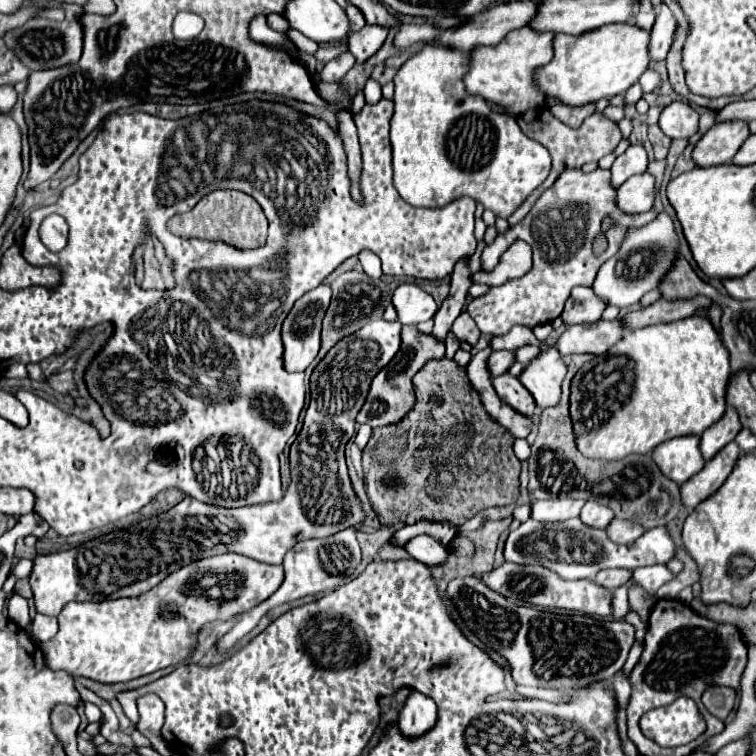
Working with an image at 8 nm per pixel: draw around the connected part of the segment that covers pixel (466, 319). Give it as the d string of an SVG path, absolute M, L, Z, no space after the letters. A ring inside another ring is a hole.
M462 311L458 315L458 319L452 325L452 331L460 341L468 341L470 345L476 345L478 337L480 337L480 329L476 327L476 323L472 323L472 317L466 311Z

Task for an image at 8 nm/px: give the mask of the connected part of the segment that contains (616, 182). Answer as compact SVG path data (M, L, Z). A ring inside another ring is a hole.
M630 145L612 165L612 187L620 187L628 177L644 173L648 167L648 155L642 145Z

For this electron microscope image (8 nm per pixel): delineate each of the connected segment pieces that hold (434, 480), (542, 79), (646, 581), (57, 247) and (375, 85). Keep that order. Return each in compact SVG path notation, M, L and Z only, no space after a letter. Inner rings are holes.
M430 359L416 375L414 375L414 389L416 389L416 405L414 409L398 423L394 425L386 425L386 427L376 427L372 429L372 437L362 453L362 467L364 467L364 483L366 483L366 493L370 497L370 503L378 515L378 519L384 523L384 525L392 525L392 523L414 523L418 519L434 519L434 521L452 521L456 527L462 527L470 517L474 517L478 511L486 509L486 507L494 507L494 505L508 505L512 503L512 499L520 495L520 481L518 481L518 475L520 475L520 461L516 459L514 451L512 451L512 445L514 445L514 435L508 433L502 425L498 425L494 419L490 419L490 415L486 413L476 389L472 387L468 375L466 375L466 369L460 367L458 363L454 363L452 359Z
M612 23L584 35L562 35L554 39L554 59L536 71L540 91L568 105L584 105L602 97L626 93L650 63L650 33L632 23Z
M652 565L652 567L642 567L636 569L632 579L642 585L646 591L656 593L664 583L668 583L674 577L674 573L666 565Z
M51 214L42 221L39 235L41 241L50 251L58 253L68 243L68 225L60 215Z
M372 77L366 81L366 85L364 85L364 95L366 95L366 103L368 105L374 105L374 103L378 103L380 99L382 99L382 91L380 91L380 83L378 81L374 81Z

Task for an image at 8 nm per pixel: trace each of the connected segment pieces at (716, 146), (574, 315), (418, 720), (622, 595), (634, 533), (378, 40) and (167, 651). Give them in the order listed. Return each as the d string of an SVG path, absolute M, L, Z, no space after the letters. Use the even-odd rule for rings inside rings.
M734 119L728 123L716 123L696 143L692 151L692 159L700 167L730 163L732 157L742 147L742 143L748 139L748 135L750 135L750 129L748 129L748 123L744 121Z
M574 287L572 295L566 301L562 321L566 325L594 323L596 319L600 319L604 309L606 309L606 303L600 297L596 297L590 287Z
M412 691L400 713L398 727L404 729L404 735L408 735L408 739L414 739L428 733L436 725L436 719L438 719L436 703L430 697Z
M622 585L614 591L614 617L626 617L628 611L630 611L630 605L628 605L628 587Z
M614 519L608 527L608 537L614 541L614 543L634 543L646 529L640 527L640 523L632 523L632 521L624 521L624 519Z
M364 25L362 31L356 31L348 37L348 51L356 57L358 63L364 63L372 57L388 37L388 27Z
M226 553L213 557L204 558L202 560L184 565L180 571L168 575L168 579L160 581L152 591L142 593L138 597L130 597L130 599L114 599L114 601L102 601L102 603L66 603L64 609L58 615L58 623L60 623L60 631L56 633L54 639L42 643L42 651L46 657L46 665L50 669L64 669L70 675L76 677L88 677L92 681L98 683L124 683L148 673L154 673L158 669L176 665L184 659L188 659L198 643L198 631L202 625L210 623L210 621L226 621L242 611L248 611L252 607L256 607L260 601L268 599L284 580L284 570L282 565L269 565L260 563L256 559L251 559L235 553ZM198 575L240 575L244 585L242 589L236 593L236 599L232 601L214 601L214 599L206 599L204 595L198 599L196 595L186 595L186 587L188 587L188 579L197 577ZM158 589L164 589L164 595L158 595Z

